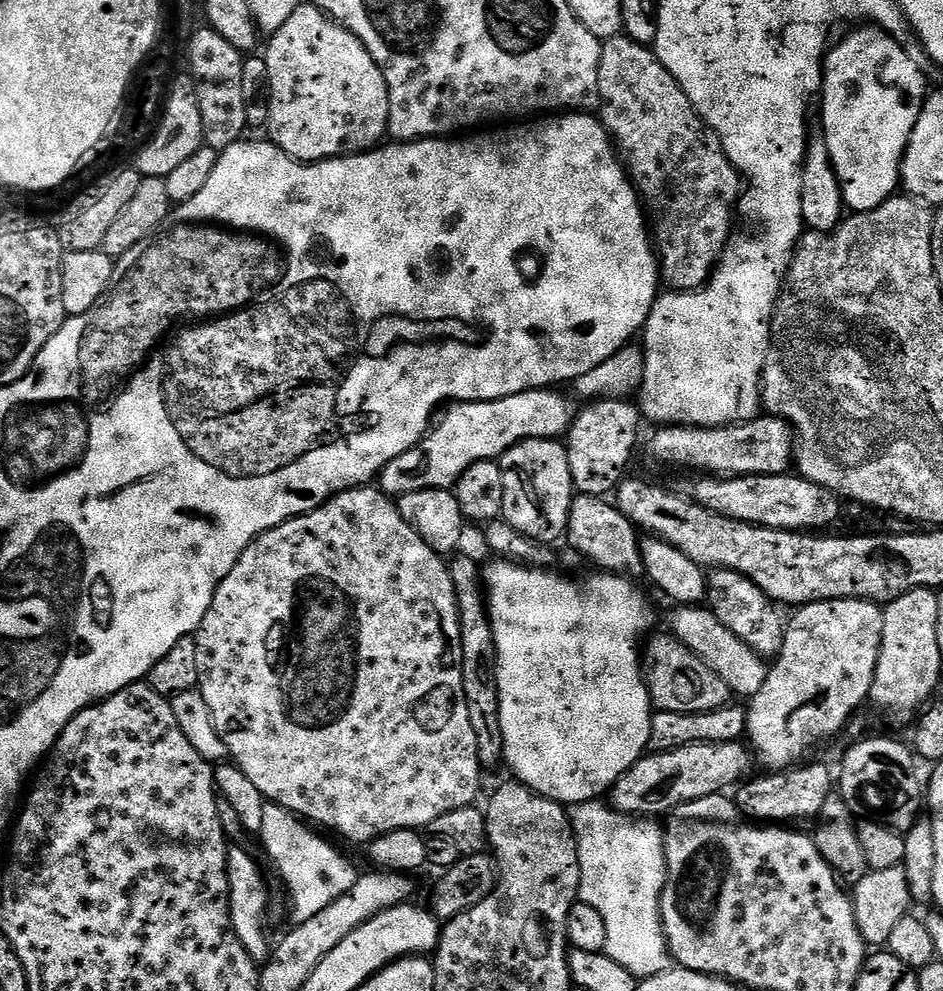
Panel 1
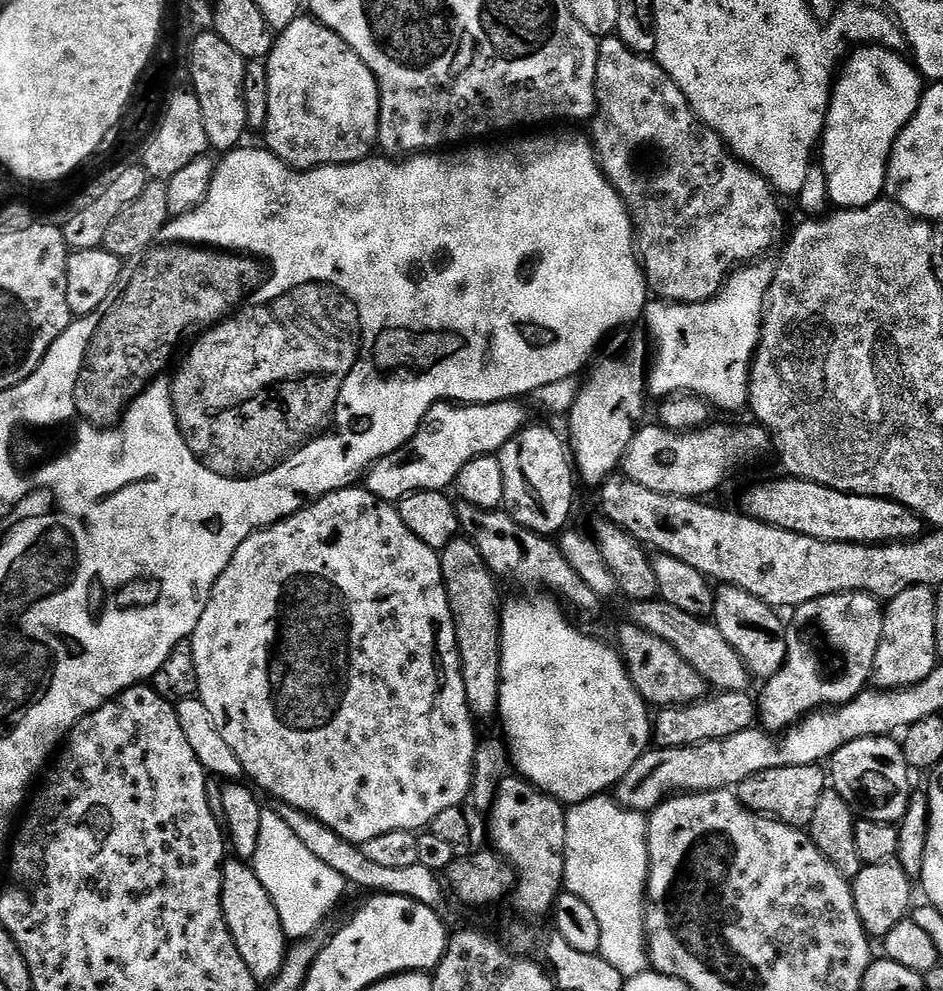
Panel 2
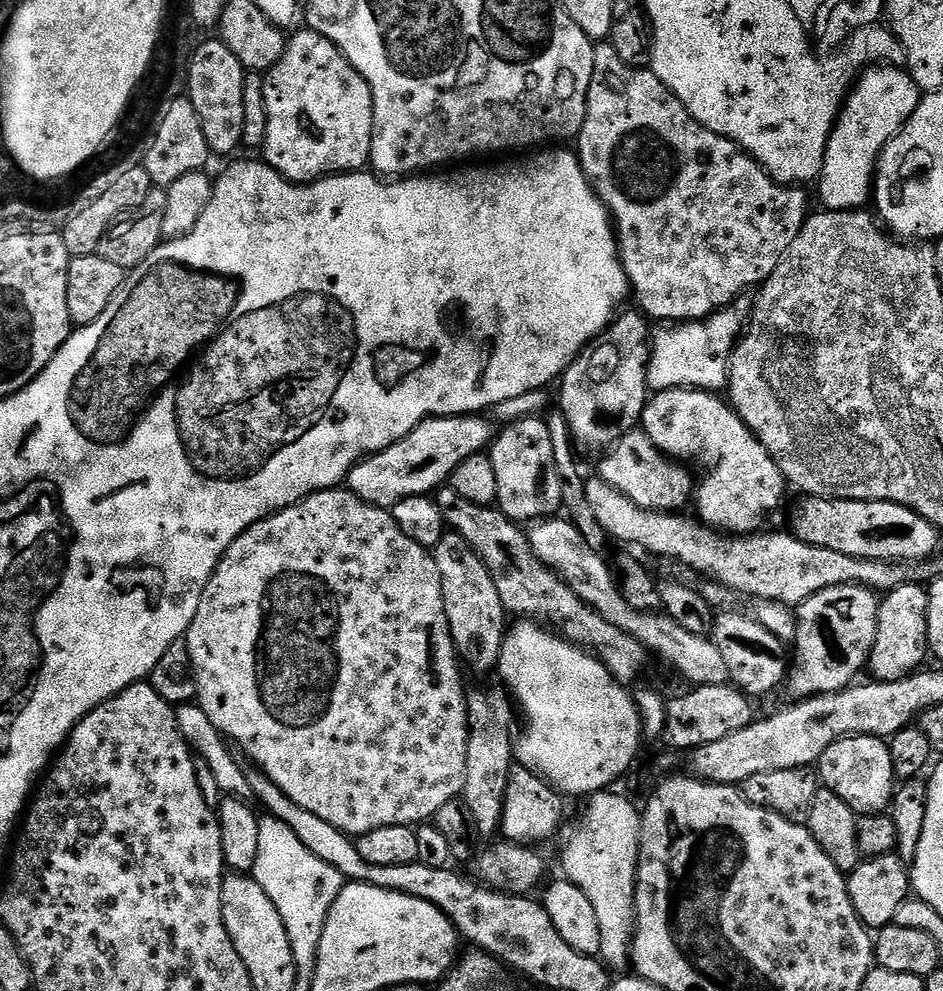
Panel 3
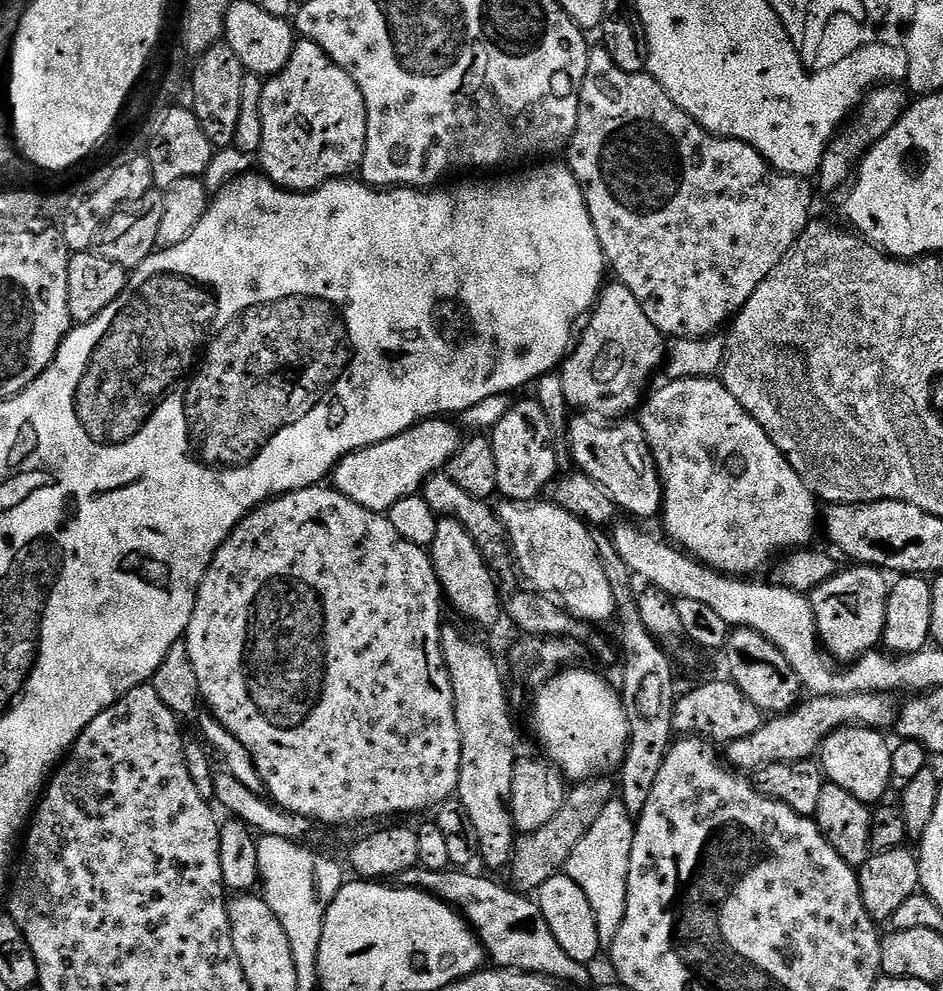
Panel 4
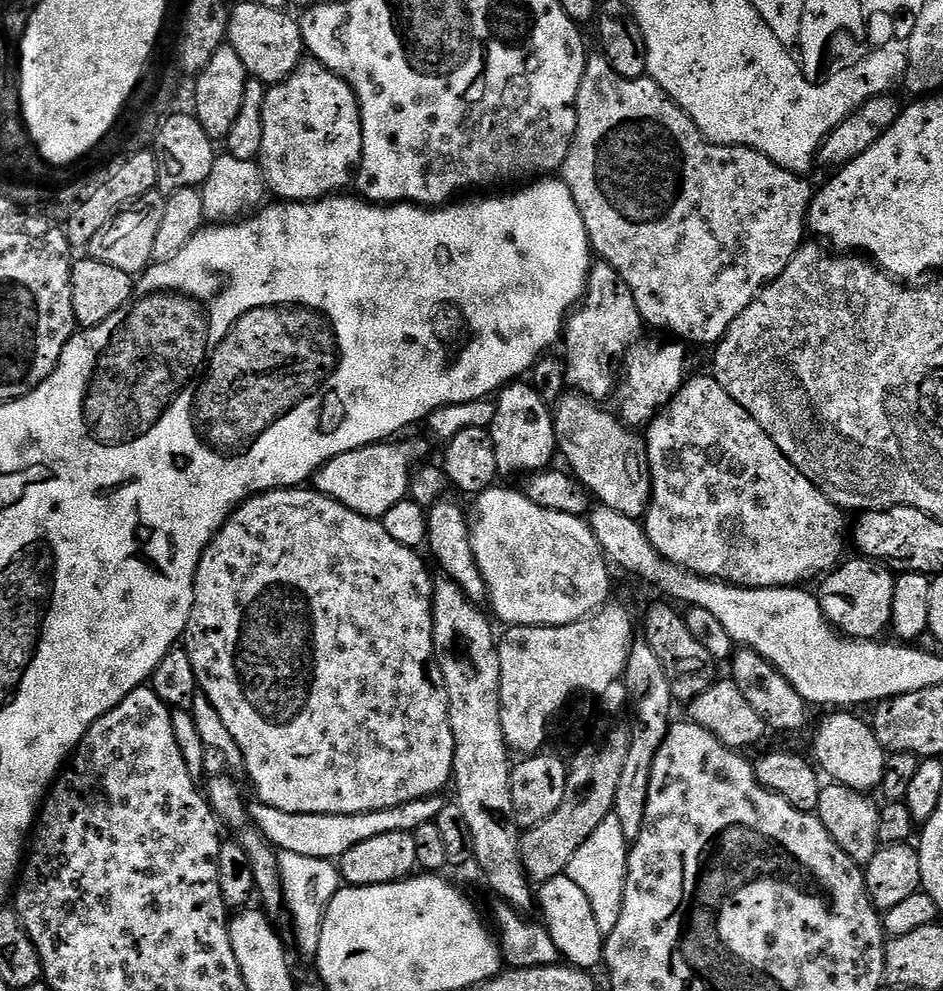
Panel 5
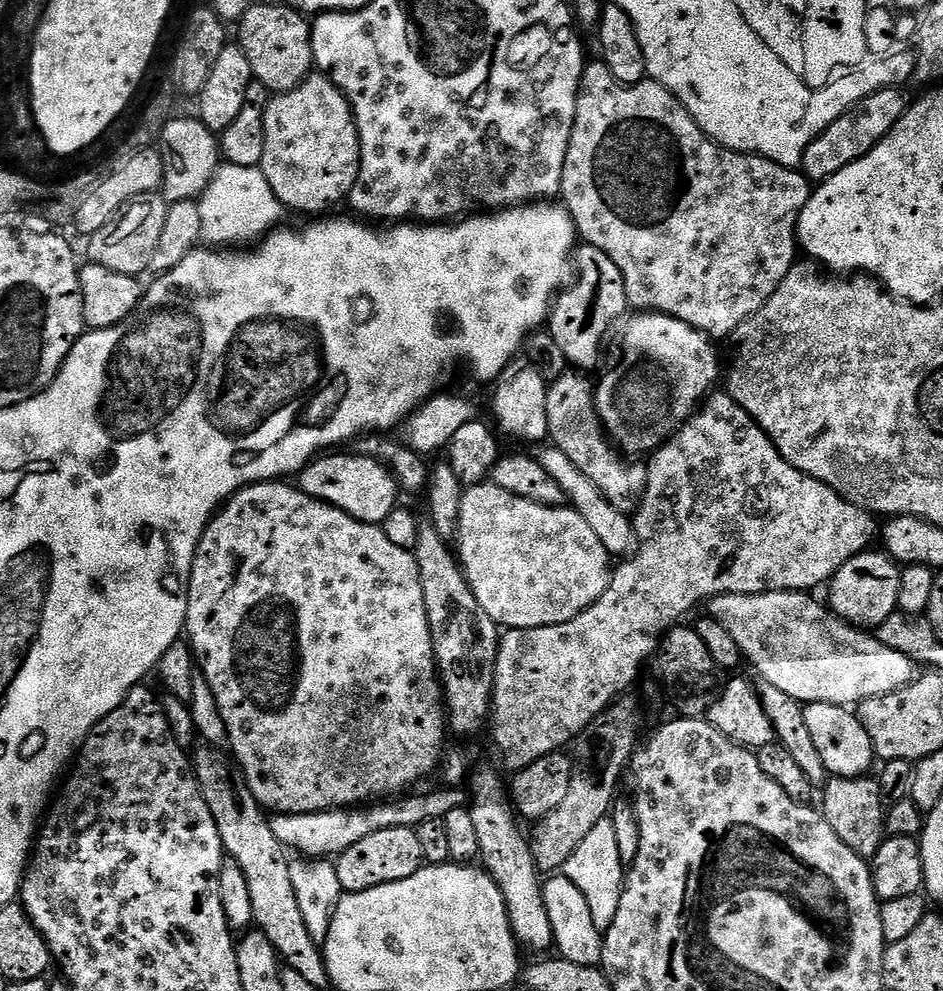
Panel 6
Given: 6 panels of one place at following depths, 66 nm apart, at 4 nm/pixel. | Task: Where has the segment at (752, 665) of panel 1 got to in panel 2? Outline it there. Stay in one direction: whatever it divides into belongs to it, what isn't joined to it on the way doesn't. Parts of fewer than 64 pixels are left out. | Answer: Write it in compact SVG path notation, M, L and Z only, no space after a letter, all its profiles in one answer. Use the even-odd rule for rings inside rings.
M659 598L636 602L631 607L631 623L670 642L670 646L674 646L678 654L682 654L682 658L686 658L686 662L690 662L690 666L694 666L694 670L698 670L698 674L702 674L704 681L713 689L722 692L749 691L748 667L742 662L742 658L738 658L734 646L730 646L730 642L722 638L715 623L699 620L694 614L686 614L686 610L678 610L678 606L670 606L670 602Z

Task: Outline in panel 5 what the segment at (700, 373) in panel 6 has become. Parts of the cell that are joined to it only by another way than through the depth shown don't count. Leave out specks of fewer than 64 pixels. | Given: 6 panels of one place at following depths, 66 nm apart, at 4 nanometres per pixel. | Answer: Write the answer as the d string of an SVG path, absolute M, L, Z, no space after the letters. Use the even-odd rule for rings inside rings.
M680 342L672 343L676 344L641 343L631 349L630 357L626 362L626 375L618 384L618 397L620 396L618 416L633 430L640 430L651 424L656 413L676 397L685 380L689 379L690 371L688 372L688 356L684 353L685 345Z

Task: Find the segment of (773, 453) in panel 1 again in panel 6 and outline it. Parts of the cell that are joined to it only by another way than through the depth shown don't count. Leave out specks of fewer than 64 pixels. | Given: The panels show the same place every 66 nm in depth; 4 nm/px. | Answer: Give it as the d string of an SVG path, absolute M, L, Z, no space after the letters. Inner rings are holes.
M569 370L549 383L548 393L546 394L548 440L551 447L562 450L562 454L566 454L569 462L574 466L578 466L578 470L582 470L582 474L586 474L586 478L590 478L590 482L594 482L594 486L598 486L600 495L604 499L609 500L620 512L635 513L646 490L647 467L643 463L633 462L631 459L625 458L617 451L612 441L608 439L594 407L593 381L591 379L588 381L584 376L587 375L576 370Z

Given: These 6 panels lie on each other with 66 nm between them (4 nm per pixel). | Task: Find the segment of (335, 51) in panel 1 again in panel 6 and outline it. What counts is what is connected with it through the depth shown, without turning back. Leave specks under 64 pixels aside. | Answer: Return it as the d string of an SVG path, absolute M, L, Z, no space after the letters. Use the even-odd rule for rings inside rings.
M310 74L294 90L273 95L264 111L264 129L266 151L262 153L259 169L266 174L270 190L274 190L285 209L324 214L339 200L347 201L360 173L360 139L352 107L332 80L323 74Z

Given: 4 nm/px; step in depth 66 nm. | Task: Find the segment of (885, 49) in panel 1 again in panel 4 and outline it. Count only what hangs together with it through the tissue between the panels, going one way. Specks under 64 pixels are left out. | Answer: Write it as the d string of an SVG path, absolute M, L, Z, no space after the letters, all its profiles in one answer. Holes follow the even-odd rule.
M877 86L873 88L859 105L858 111L855 113L855 116L857 115L856 121L854 121L855 116L851 121L851 124L853 123L852 129L845 136L843 134L837 135L829 144L828 152L824 156L824 161L818 173L819 191L821 188L824 192L838 191L837 193L839 193L853 179L854 169L861 157L900 121L901 116L909 107L910 100L904 97L905 89L903 87L901 87L902 89L892 87Z

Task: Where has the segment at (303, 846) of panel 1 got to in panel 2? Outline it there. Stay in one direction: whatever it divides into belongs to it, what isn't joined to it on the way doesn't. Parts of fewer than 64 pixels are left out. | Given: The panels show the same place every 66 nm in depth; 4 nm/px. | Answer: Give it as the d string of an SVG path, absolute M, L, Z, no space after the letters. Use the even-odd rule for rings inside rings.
M268 814L258 834L258 850L250 864L258 876L266 893L277 908L282 930L289 941L306 940L317 935L320 923L336 908L336 903L344 896L346 881L338 870L334 870L318 854L314 854L290 830L290 826L280 816Z

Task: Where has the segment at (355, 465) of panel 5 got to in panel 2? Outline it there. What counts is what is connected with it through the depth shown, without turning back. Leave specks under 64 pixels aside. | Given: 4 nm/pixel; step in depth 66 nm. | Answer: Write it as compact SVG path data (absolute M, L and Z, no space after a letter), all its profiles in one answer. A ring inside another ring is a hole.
M498 400L495 404L462 405L455 402L435 404L420 423L409 444L394 454L386 454L366 473L366 487L382 502L399 502L412 492L438 492L455 485L458 470L479 456L491 456L510 442L529 423L523 403Z

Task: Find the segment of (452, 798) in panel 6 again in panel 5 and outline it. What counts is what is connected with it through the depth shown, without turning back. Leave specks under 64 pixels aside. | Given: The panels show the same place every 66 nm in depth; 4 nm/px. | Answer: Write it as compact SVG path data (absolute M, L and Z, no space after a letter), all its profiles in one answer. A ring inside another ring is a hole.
M438 795L402 802L402 806L394 806L390 810L374 810L366 814L290 814L286 810L274 810L256 802L251 805L250 820L256 831L280 852L336 862L346 854L346 850L370 838L378 838L378 834L414 833L418 826L434 824L438 814L442 814L445 803L445 797Z

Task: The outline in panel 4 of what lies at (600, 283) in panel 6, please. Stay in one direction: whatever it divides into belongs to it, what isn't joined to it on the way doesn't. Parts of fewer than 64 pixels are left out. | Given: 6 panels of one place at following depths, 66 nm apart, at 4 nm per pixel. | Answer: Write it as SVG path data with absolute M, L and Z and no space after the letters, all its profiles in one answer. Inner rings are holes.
M619 282L605 283L588 322L560 372L568 407L600 418L627 417L641 407L640 391L651 378L652 371L663 360L665 363L666 337L654 322L650 322L650 318L646 318L642 306L638 306L638 298L634 298L627 286Z

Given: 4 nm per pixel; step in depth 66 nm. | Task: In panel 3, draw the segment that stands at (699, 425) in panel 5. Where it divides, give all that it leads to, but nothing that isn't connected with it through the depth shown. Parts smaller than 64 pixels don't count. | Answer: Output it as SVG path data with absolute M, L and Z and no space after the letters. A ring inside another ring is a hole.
M667 388L649 399L642 417L642 431L668 456L681 462L704 460L704 477L699 477L694 492L695 515L728 534L751 534L765 527L764 515L776 512L784 500L784 472L759 436L748 427L743 416L712 390L702 388Z

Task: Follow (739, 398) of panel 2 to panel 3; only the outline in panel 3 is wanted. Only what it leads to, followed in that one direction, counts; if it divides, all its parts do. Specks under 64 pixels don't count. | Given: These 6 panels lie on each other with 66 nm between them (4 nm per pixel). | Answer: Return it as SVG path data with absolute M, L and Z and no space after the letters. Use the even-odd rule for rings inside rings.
M735 307L723 308L705 320L668 322L651 333L652 360L648 364L648 386L656 392L667 388L720 390L728 383L732 352L742 335L742 320Z

